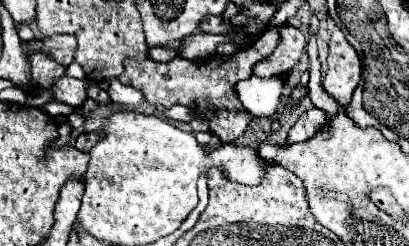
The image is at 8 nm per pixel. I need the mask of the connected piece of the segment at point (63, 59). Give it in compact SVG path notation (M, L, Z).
M53 36L53 38L37 38L25 42L25 54L31 56L35 52L43 52L51 60L55 60L61 66L69 66L73 62L73 48L77 46L77 40L73 36Z

